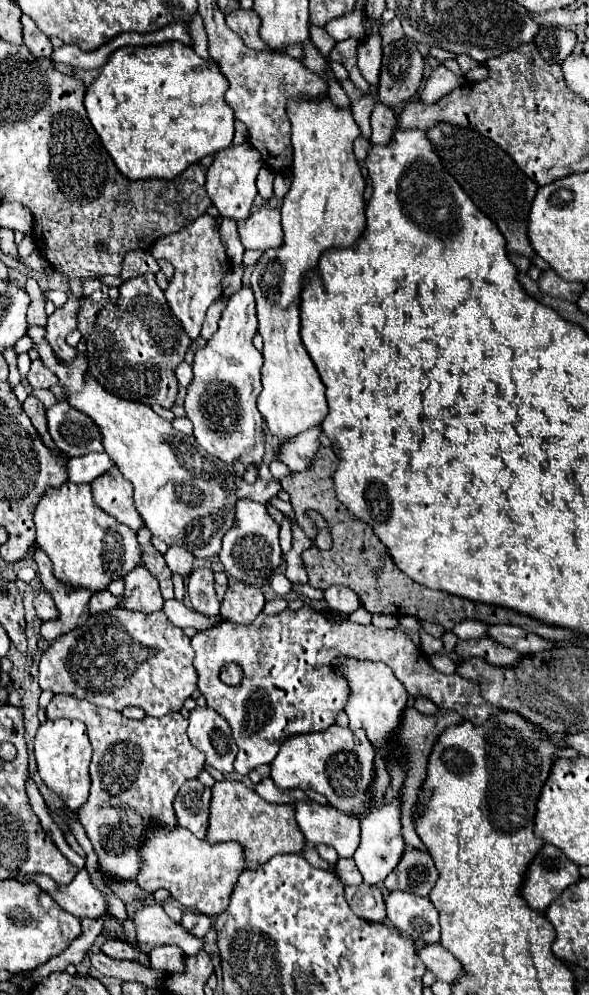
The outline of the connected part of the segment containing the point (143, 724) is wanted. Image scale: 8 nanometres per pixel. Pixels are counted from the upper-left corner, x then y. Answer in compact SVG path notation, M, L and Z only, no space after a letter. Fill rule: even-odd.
M55 695L47 707L47 719L61 719L61 717L83 721L93 745L91 795L87 799L87 805L79 809L79 819L99 857L97 873L101 875L105 887L109 887L111 881L135 881L135 873L139 873L139 837L143 837L143 829L147 829L143 821L151 817L157 821L157 825L163 825L163 829L175 829L177 825L173 811L175 795L187 779L195 779L203 771L205 755L191 745L187 737L189 723L187 719L183 719L181 713L171 713L165 717L145 717L141 721L135 721L123 717L119 711L95 707L87 699L75 699L71 695ZM123 813L127 813L129 817L121 819Z

